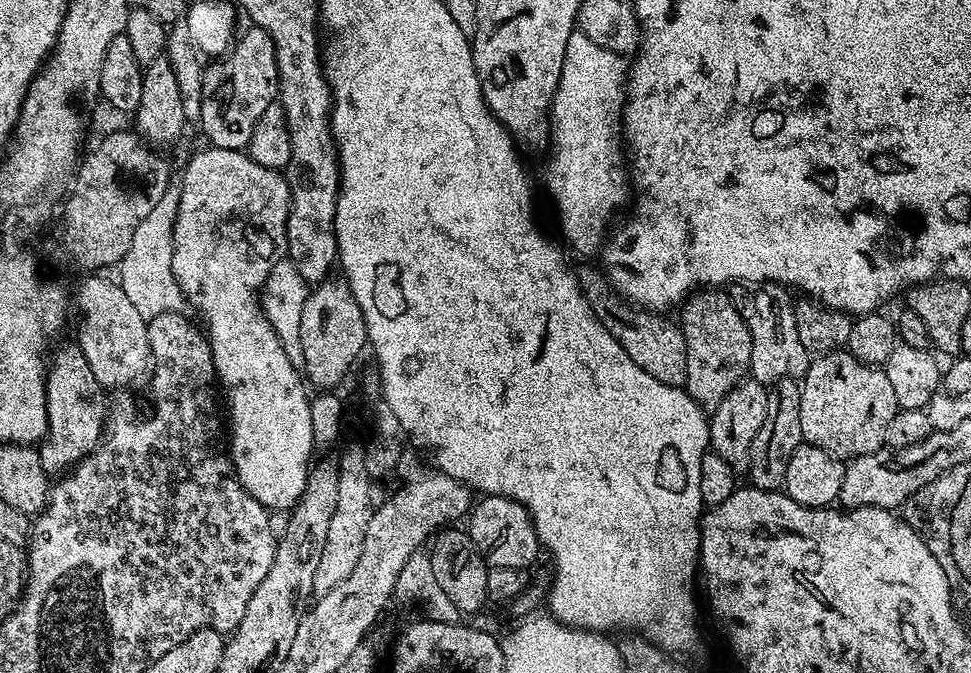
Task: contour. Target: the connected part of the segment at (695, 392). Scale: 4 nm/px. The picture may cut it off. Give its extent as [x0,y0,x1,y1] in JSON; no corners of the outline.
[678,290,752,410]

